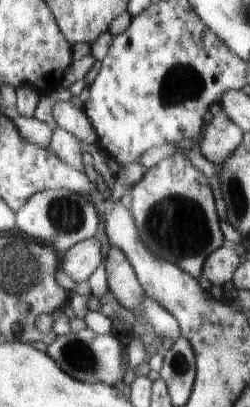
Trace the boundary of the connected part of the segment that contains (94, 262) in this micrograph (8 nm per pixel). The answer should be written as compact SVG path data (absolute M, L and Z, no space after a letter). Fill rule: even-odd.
M103 235L91 237L74 247L67 249L63 255L62 273L66 273L77 282L86 281L102 263Z

